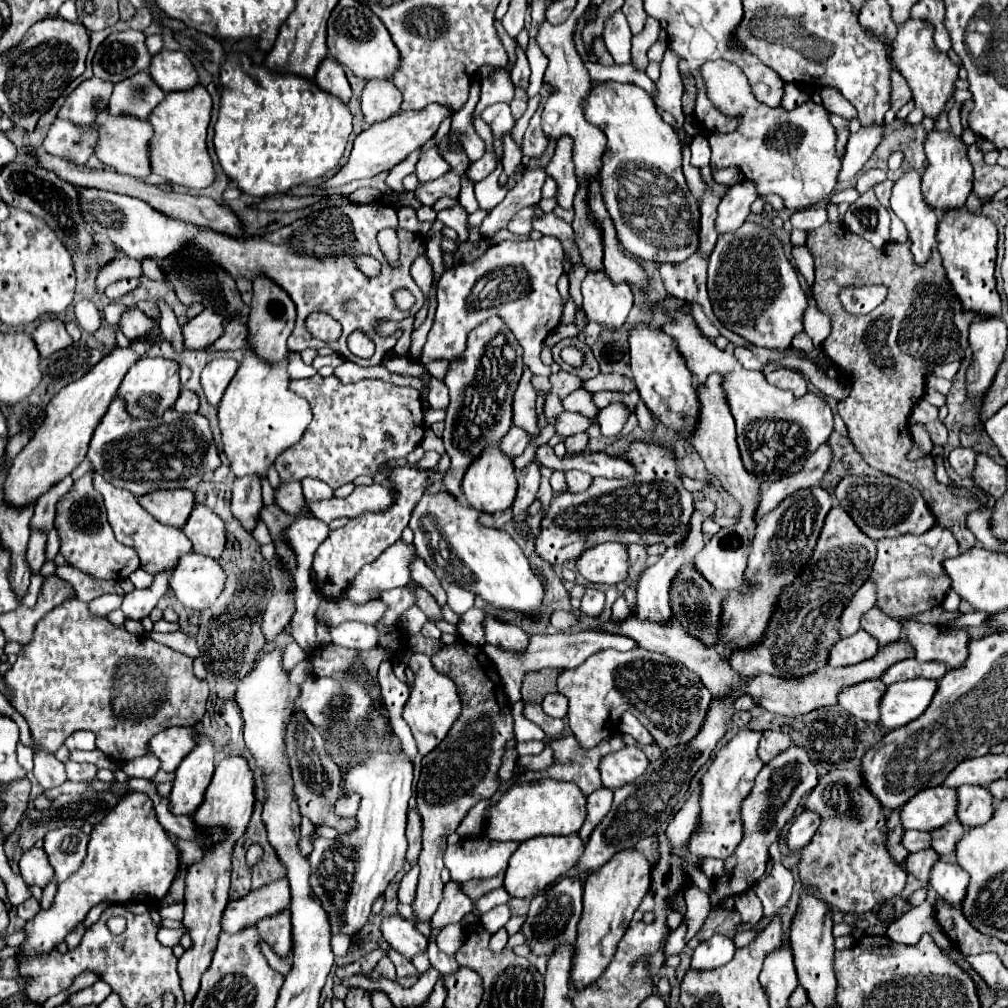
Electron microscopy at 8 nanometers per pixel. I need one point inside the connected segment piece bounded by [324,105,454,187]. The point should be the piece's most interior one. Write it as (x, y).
(378, 148)

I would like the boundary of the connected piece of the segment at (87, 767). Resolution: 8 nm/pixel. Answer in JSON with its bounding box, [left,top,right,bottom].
[66,761,96,781]

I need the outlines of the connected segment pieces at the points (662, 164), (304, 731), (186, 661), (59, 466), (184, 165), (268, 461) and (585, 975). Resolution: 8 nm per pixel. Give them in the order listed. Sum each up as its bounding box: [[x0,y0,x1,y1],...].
[[584,81,700,263],[284,711,342,831],[4,599,208,763],[4,339,154,507],[148,83,214,189],[218,351,312,481],[570,851,650,991]]

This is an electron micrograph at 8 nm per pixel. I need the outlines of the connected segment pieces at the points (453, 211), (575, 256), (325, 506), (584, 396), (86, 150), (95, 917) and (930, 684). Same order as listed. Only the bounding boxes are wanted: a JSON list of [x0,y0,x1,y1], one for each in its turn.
[[436,204,468,243],[532,215,580,269],[306,483,396,523],[562,388,598,418],[44,119,96,165],[83,903,111,928],[878,679,938,729]]

